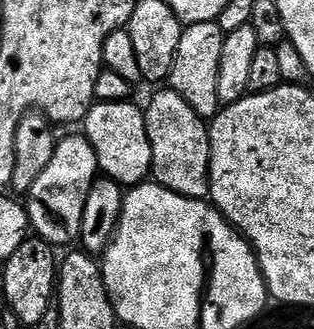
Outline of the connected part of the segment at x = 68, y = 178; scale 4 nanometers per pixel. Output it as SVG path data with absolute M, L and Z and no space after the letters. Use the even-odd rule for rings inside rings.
M84 135L62 136L55 147L55 155L51 155L51 163L47 163L47 167L35 179L24 202L32 232L54 247L76 242L81 235L87 195L98 177L97 156L87 138Z

